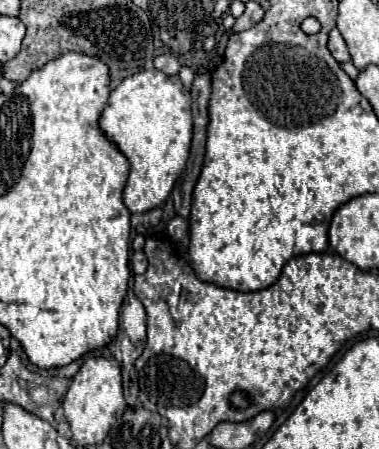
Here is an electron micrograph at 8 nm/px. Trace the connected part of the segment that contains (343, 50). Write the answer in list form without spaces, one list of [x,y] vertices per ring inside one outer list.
[[[333,29],[331,35],[329,35],[329,51],[331,51],[331,55],[333,55],[339,63],[347,63],[347,61],[351,59],[349,49],[347,49],[347,43],[345,43],[345,39],[341,37],[341,33],[339,33],[337,29]]]

